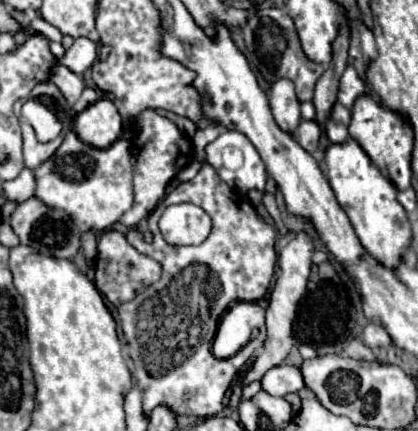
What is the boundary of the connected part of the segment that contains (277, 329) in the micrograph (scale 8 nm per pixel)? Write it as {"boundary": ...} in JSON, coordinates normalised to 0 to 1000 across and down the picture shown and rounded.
{"boundary":[[[713,543],[694,557],[694,566],[684,575],[675,575],[670,585],[670,640],[660,650],[660,664],[651,673],[651,687],[646,687],[646,705],[641,705],[641,719],[636,719],[636,761],[641,761],[641,784],[636,784],[636,798],[627,807],[627,821],[612,831],[612,840],[603,845],[603,854],[579,872],[579,886],[584,891],[598,891],[617,877],[627,877],[646,854],[665,849],[679,840],[679,831],[689,826],[694,807],[703,803],[703,784],[699,784],[699,747],[708,738],[708,710],[713,710],[713,696],[722,691],[732,664],[737,664],[737,640],[742,640],[742,617],[746,617],[746,585],[751,585],[751,566],[746,557],[732,548],[732,543]]]}

